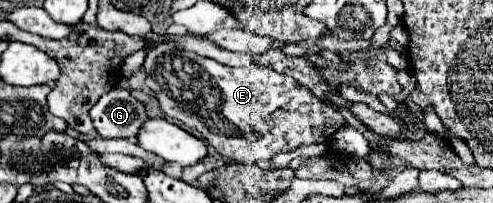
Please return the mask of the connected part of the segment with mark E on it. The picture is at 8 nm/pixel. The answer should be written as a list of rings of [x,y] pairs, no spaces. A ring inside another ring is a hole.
[[[167,41],[149,47],[143,67],[147,73],[145,83],[159,99],[161,111],[179,121],[185,129],[195,131],[219,155],[223,155],[229,161],[255,165],[261,159],[271,159],[277,153],[293,151],[299,145],[327,143],[333,137],[333,133],[345,125],[345,119],[339,111],[321,103],[321,99],[317,99],[307,87],[299,85],[293,77],[281,75],[269,67],[221,65],[193,51],[181,51],[175,43]]]

